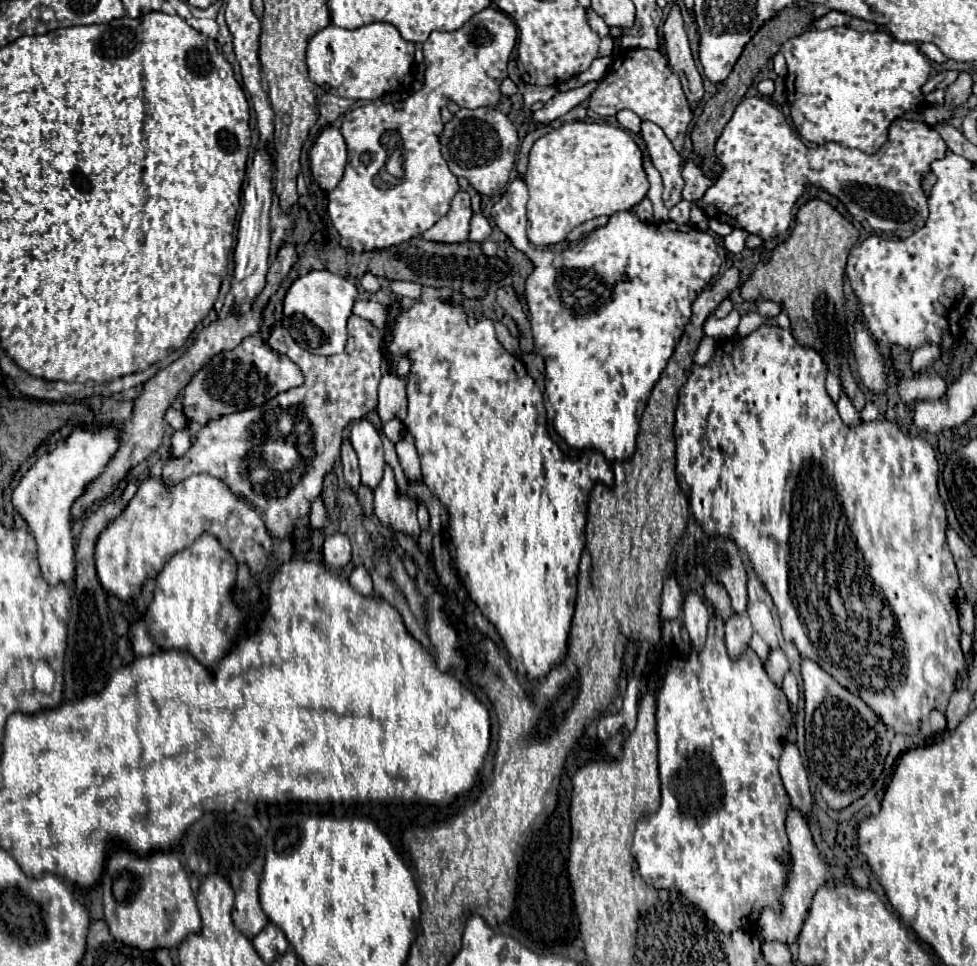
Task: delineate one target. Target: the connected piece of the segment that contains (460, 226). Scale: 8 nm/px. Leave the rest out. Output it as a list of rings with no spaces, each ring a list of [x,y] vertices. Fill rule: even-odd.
[[[460,190],[446,216],[442,216],[430,230],[426,230],[422,234],[422,238],[432,240],[432,242],[464,242],[468,238],[468,230],[470,230],[470,216],[472,216],[472,208],[470,208],[470,196]]]

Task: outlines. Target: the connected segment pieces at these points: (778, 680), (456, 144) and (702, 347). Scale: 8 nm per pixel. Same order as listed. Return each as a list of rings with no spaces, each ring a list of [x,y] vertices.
[[[776,648],[774,652],[770,652],[770,656],[768,656],[764,668],[766,668],[770,680],[772,680],[776,686],[782,686],[782,678],[784,678],[784,674],[788,672],[788,660],[786,660],[784,652],[782,652],[780,648]]]
[[[490,106],[474,110],[460,108],[452,116],[452,120],[444,124],[444,132],[440,136],[440,150],[454,176],[466,178],[476,192],[494,198],[504,190],[514,168],[518,150],[516,126],[508,120],[508,116]]]
[[[704,336],[704,338],[700,340],[700,344],[698,344],[696,354],[694,354],[694,364],[702,366],[702,364],[710,362],[710,358],[712,358],[712,354],[714,354],[714,348],[716,348],[716,340],[710,338],[710,336]]]

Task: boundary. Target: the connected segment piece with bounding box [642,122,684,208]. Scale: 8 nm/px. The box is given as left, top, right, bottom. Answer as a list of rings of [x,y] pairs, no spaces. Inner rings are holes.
[[[642,122],[642,138],[650,152],[652,164],[658,168],[664,180],[664,194],[662,194],[664,206],[672,208],[682,200],[682,188],[684,188],[680,154],[674,150],[662,128],[652,122]]]

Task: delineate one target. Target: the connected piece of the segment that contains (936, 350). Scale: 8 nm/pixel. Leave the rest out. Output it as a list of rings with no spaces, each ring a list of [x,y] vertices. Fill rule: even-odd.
[[[924,344],[912,354],[912,370],[914,372],[924,372],[934,366],[934,362],[942,356],[942,348],[938,344]]]

